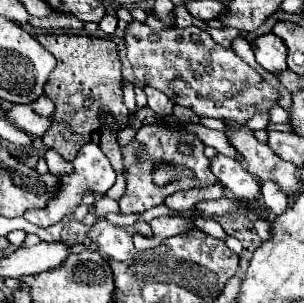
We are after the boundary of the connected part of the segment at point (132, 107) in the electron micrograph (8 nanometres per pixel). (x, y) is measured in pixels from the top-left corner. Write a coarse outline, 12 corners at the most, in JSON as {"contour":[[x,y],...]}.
{"contour":[[124,83],[123,100],[130,113],[137,109],[135,85]]}

